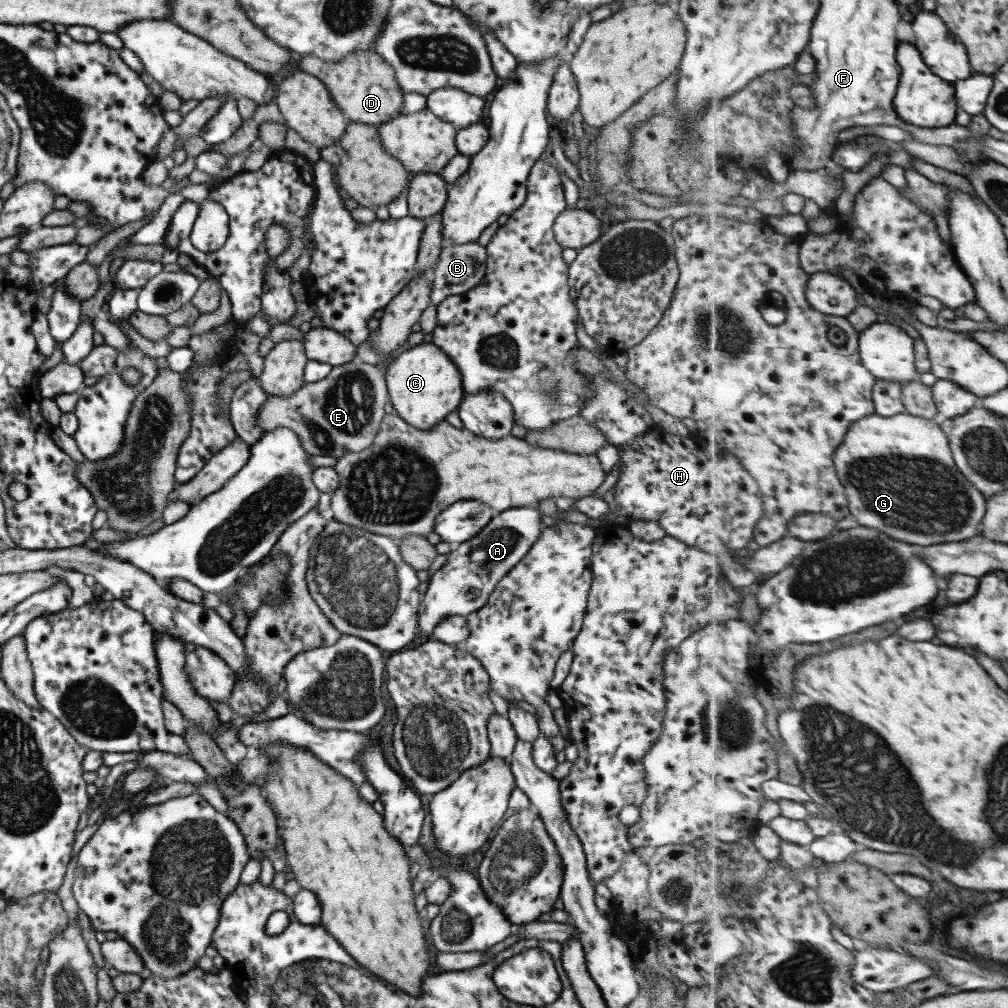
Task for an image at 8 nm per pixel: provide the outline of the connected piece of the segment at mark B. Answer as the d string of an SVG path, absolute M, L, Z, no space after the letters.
M475 241L443 246L431 270L429 304L473 288L484 276L485 259L485 247Z

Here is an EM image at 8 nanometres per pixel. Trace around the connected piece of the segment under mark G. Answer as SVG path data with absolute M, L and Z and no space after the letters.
M875 412L852 424L848 434L845 436L844 443L837 449L834 464L836 465L837 473L844 482L845 492L849 492L849 506L853 508L852 515L863 526L877 528L879 532L885 532L887 536L893 536L895 540L905 540L905 542L911 542L911 544L915 545L962 541L981 534L981 524L984 522L985 513L988 510L987 498L957 467L952 445L949 444L949 438L945 434L944 429L941 428L941 423L938 420L913 416L913 413L907 412L895 416L881 416Z

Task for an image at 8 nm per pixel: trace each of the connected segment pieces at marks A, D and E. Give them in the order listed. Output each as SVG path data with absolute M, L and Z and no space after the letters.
M535 506L508 508L498 512L473 537L452 547L439 569L428 577L427 589L417 609L417 639L432 639L433 628L447 616L467 616L481 609L497 580L505 576L533 545L541 527L541 514Z
M372 50L353 51L341 60L331 62L303 55L294 67L317 77L350 123L379 126L401 114L403 94L393 76L393 68Z
M351 361L333 366L325 378L303 384L292 396L266 396L266 404L259 408L255 416L263 433L277 427L289 428L299 437L301 447L307 453L335 459L347 453L361 452L373 444L387 400L384 373L380 368Z

